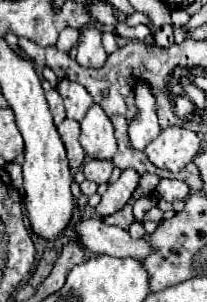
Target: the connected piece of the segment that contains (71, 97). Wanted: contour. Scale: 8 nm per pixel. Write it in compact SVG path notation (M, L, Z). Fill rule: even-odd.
M61 79L59 85L57 85L57 91L59 91L59 95L61 95L63 101L65 101L65 109L67 109L67 117L69 117L69 119L81 121L81 119L85 117L87 109L93 105L93 97L91 97L89 91L87 91L83 85L79 85L79 83Z

